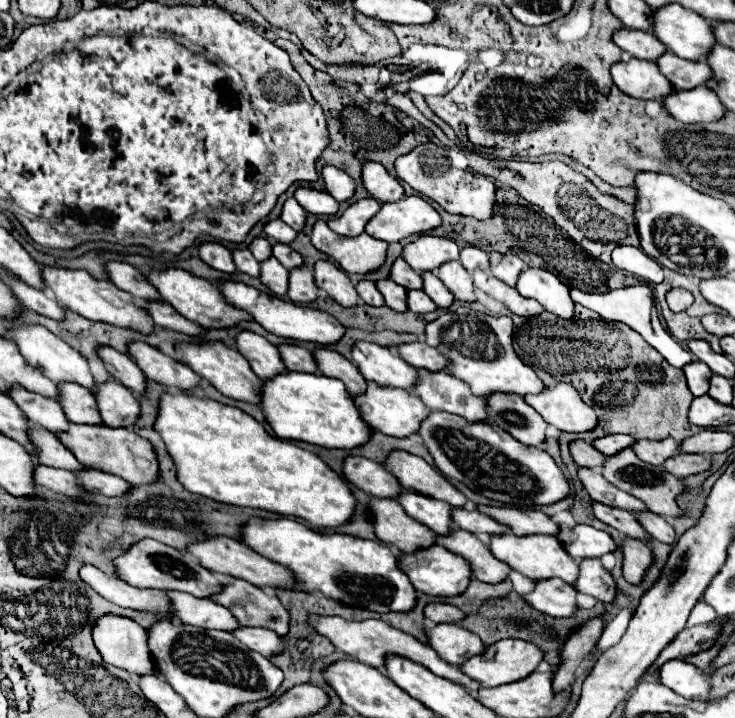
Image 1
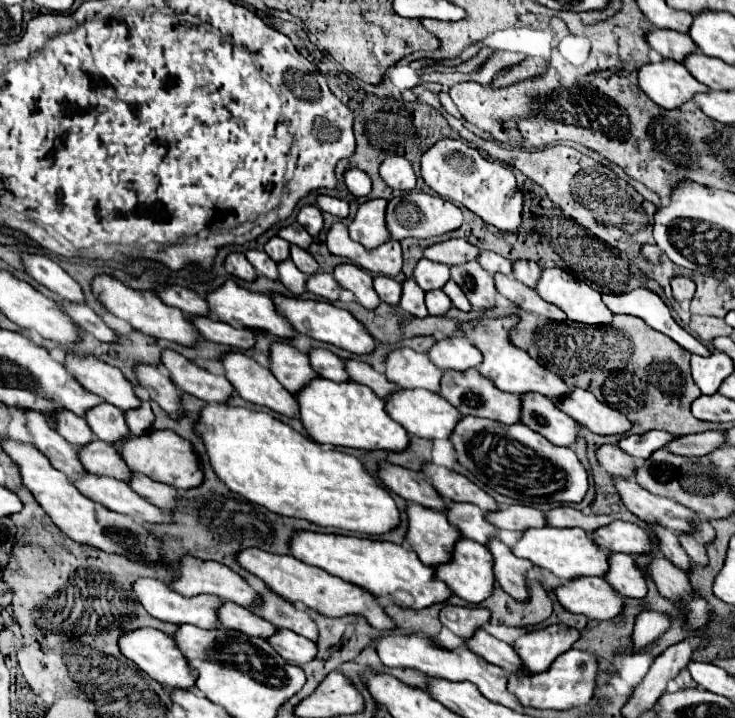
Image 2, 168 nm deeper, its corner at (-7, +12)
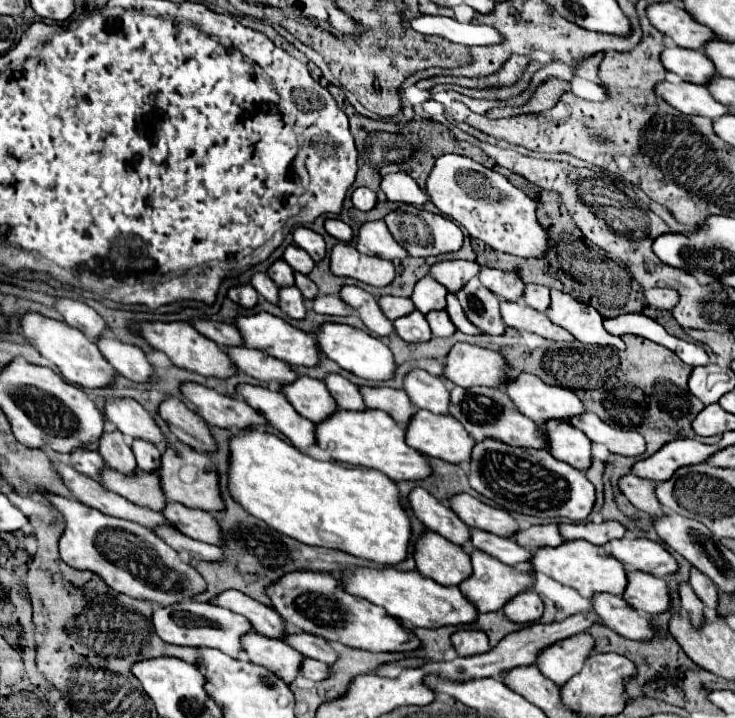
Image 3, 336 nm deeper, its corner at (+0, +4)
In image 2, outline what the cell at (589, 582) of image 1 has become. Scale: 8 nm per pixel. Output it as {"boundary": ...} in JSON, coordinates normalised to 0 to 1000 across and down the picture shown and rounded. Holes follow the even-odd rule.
{"boundary":[[[831,772],[831,797],[826,797],[823,808],[853,833],[878,833],[880,808],[878,799],[867,791],[864,777],[853,772]]]}

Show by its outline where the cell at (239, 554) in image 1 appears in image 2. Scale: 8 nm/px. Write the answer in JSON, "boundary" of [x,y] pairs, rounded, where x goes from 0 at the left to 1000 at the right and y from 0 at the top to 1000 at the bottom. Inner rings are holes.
{"boundary":[[[350,763],[325,769],[325,786],[331,786],[333,794],[352,802],[374,827],[380,827],[385,836],[401,841],[410,838],[412,844],[445,858],[445,861],[467,861],[467,858],[494,858],[502,872],[513,877],[535,877],[537,866],[524,855],[521,844],[513,838],[513,833],[478,811],[469,811],[459,802],[445,799],[442,794],[434,794],[429,788],[420,788],[399,774],[374,774],[366,769],[352,769]]]}

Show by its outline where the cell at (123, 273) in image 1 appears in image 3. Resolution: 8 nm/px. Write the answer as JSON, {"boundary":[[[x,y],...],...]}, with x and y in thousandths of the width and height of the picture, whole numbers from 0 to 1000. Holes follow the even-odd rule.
{"boundary":[[[269,443],[269,446],[264,446],[264,457],[275,468],[291,474],[297,482],[324,482],[324,479],[329,479],[327,465],[324,465],[324,457],[318,457],[316,451]]]}

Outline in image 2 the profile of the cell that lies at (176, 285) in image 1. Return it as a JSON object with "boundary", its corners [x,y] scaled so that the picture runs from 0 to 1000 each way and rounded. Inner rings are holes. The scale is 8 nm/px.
{"boundary":[[[314,390],[306,393],[306,398],[301,398],[298,404],[282,409],[282,421],[284,421],[290,440],[295,440],[298,446],[303,446],[320,457],[339,457],[339,460],[350,460],[350,462],[363,462],[363,465],[371,465],[382,474],[396,474],[404,465],[401,457],[393,451],[393,446],[388,446],[388,440],[382,440],[377,435],[371,418],[363,409],[339,407]]]}

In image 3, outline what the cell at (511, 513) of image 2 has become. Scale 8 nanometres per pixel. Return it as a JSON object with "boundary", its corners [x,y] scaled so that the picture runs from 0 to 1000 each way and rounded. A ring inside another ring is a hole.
{"boundary":[[[729,730],[729,733],[721,733],[718,738],[705,738],[697,749],[707,760],[718,760],[724,766],[735,760],[759,760],[767,755],[765,747],[759,744],[756,730]]]}

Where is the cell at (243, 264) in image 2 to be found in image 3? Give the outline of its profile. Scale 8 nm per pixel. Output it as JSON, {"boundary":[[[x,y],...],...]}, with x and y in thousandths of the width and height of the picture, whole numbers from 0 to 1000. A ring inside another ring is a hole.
{"boundary":[[[327,396],[327,398],[316,398],[310,404],[310,415],[324,421],[332,429],[343,429],[351,421],[351,407],[340,396]]]}

